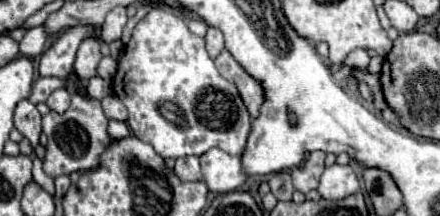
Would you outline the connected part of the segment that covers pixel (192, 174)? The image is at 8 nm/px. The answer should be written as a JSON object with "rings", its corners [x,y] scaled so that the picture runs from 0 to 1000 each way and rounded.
{"rings":[[[411,727],[411,736],[402,736],[393,792],[411,838],[457,838],[452,727]]]}

